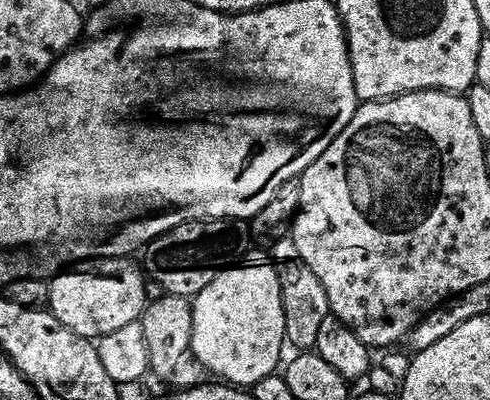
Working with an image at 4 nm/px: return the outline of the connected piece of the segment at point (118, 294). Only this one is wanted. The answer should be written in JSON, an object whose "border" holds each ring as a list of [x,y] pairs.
{"border":[[[126,256],[92,258],[59,269],[49,279],[50,313],[60,320],[60,324],[64,324],[64,328],[72,328],[72,332],[91,340],[103,338],[108,332],[116,332],[116,328],[124,328],[124,324],[139,321],[148,301],[148,282],[143,267],[137,261],[130,261],[134,260]]]}

